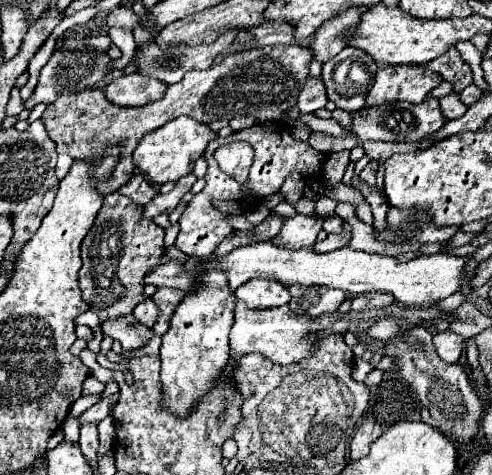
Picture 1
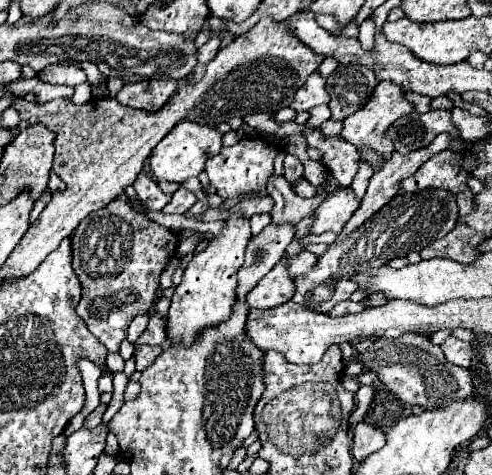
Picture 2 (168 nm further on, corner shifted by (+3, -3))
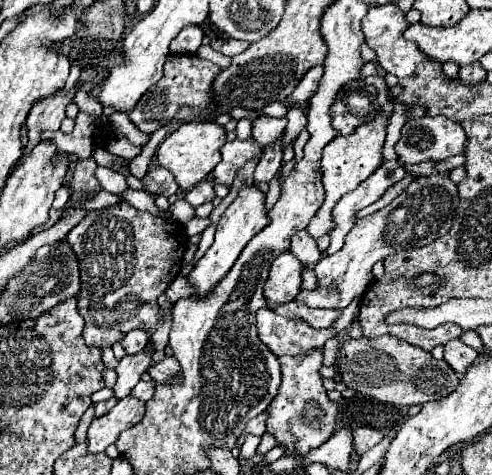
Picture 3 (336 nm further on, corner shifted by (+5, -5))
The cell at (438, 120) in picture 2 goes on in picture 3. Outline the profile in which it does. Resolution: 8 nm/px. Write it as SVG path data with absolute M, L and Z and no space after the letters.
M421 117L407 121L399 143L395 145L399 159L405 163L443 161L465 151L467 135L459 123L441 117Z

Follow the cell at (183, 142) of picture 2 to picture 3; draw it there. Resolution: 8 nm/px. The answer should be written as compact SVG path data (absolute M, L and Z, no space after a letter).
M189 121L189 123L181 123L179 129L175 129L157 149L157 163L165 169L169 169L175 179L177 185L181 189L191 189L195 187L199 181L203 181L213 169L215 165L221 161L221 145L227 141L227 131L225 127L217 125L215 121Z

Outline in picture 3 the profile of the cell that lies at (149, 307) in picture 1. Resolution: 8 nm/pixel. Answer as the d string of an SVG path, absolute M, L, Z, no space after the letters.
M129 331L129 335L125 335L121 345L129 355L135 355L137 351L143 351L147 347L147 341L149 339L147 339L145 331Z

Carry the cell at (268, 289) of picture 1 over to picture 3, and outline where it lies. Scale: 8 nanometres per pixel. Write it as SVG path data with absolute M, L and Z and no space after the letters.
M283 251L273 261L269 279L265 283L265 299L269 307L289 303L297 297L301 291L301 271L303 263L291 251Z

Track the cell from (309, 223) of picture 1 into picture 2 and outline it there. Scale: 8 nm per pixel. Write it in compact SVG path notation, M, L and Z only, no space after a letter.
M339 189L331 197L327 197L313 213L313 225L311 235L321 235L325 231L339 233L343 229L345 221L351 217L351 213L359 207L359 201L355 199L351 189Z

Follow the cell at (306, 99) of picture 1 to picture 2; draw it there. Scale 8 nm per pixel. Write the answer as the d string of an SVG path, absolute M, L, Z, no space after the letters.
M311 73L305 81L305 85L297 91L295 101L291 103L291 107L295 111L309 111L317 105L327 105L329 103L329 95L325 91L325 79L317 73Z

